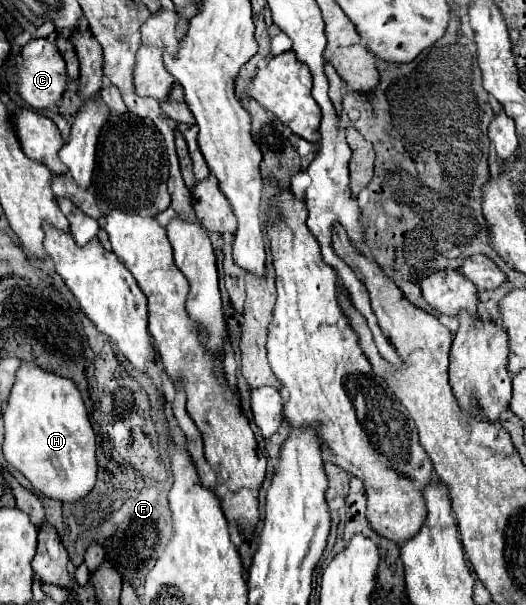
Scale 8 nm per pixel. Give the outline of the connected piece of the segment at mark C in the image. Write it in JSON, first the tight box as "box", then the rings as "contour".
{"box":[16,38,68,110],"contour":[[[46,38],[30,40],[22,48],[22,64],[16,70],[16,90],[20,98],[34,110],[44,110],[48,106],[54,106],[66,88],[68,76],[64,76],[64,60],[60,58],[60,52],[54,44],[50,44]]]}

